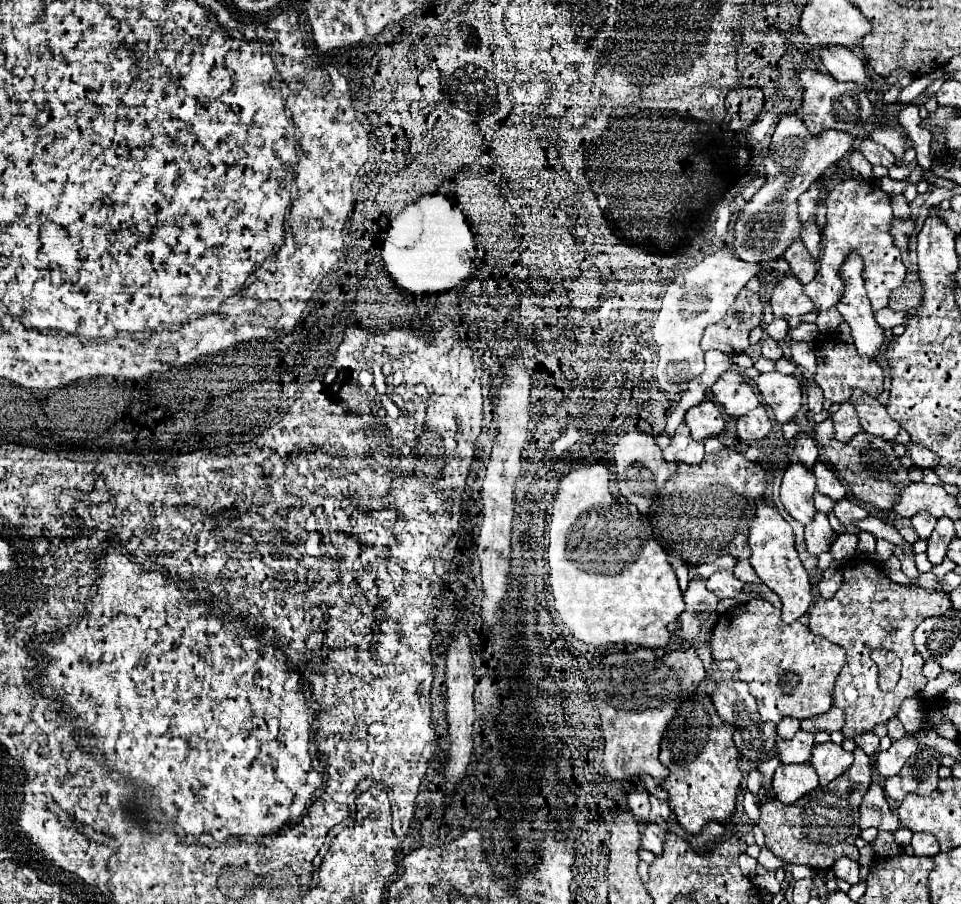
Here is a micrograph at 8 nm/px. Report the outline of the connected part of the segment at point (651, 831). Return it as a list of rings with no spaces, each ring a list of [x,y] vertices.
[[[649,823],[649,825],[645,827],[643,839],[641,839],[643,849],[651,851],[653,855],[661,855],[661,853],[663,853],[665,835],[667,835],[667,823]]]

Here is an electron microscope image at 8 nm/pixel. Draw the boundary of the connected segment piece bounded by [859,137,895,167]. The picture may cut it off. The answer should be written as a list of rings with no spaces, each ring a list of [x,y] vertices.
[[[869,137],[861,141],[859,145],[859,151],[865,155],[865,159],[871,163],[871,165],[883,165],[883,167],[891,167],[895,161],[893,161],[893,153],[889,153],[883,145],[871,141]]]

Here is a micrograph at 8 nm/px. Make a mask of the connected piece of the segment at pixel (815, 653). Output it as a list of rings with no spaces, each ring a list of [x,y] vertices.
[[[751,599],[719,617],[709,641],[715,661],[733,659],[739,663],[737,679],[749,683],[759,703],[761,721],[779,723],[791,715],[807,719],[829,711],[831,687],[845,665],[843,647],[811,633],[803,623],[783,623],[779,609],[765,599]]]

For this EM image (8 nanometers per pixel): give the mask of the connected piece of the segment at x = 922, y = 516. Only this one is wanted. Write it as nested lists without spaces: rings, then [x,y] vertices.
[[[917,513],[917,517],[911,517],[911,525],[919,533],[921,539],[927,539],[931,535],[935,523],[937,523],[937,519],[929,517],[929,513]]]

